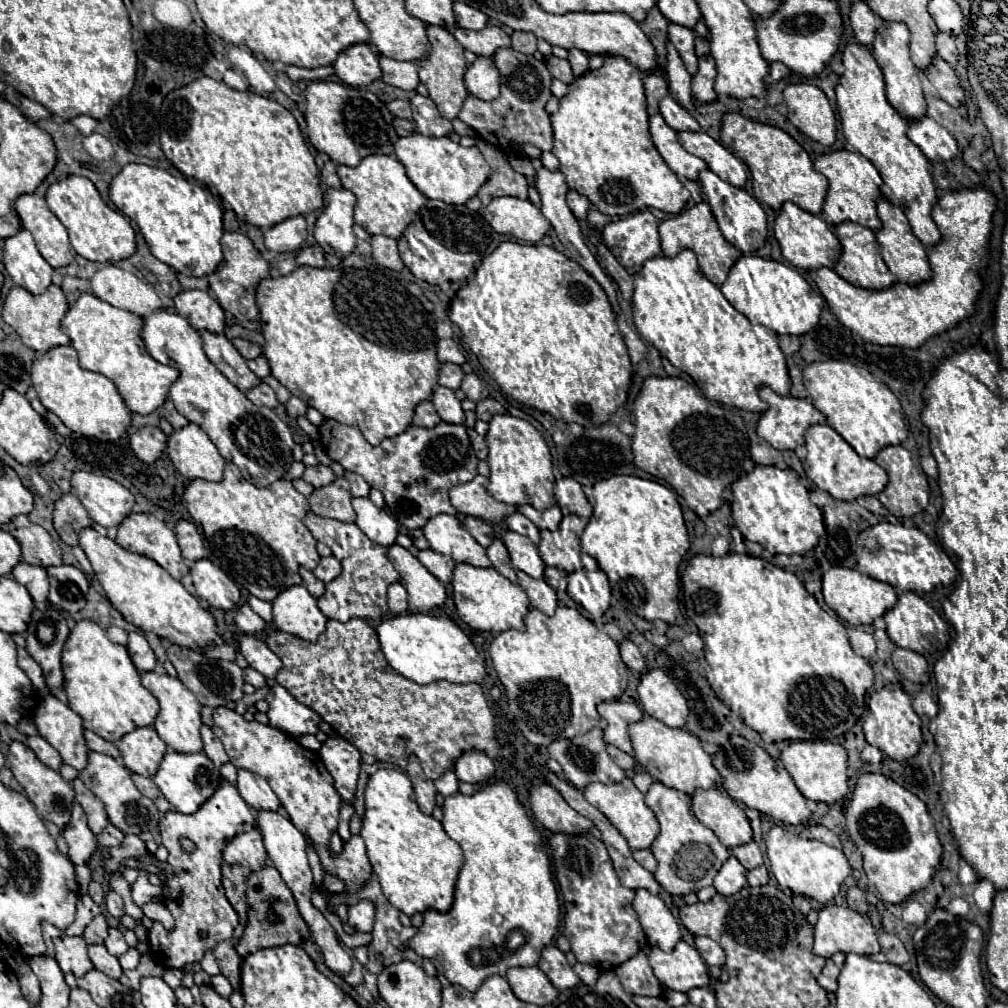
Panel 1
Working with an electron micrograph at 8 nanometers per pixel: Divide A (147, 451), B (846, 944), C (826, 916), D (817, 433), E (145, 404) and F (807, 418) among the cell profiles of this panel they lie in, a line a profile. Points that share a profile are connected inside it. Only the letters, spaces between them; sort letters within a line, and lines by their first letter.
A
B C
D
E
F

